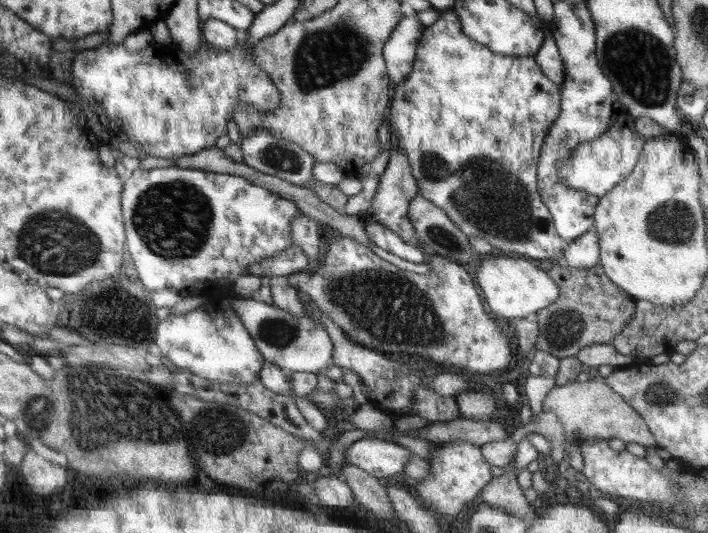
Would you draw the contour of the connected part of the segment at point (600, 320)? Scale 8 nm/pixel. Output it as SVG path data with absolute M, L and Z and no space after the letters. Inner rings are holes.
M552 262L547 270L550 277L559 285L559 298L550 306L547 306L546 309L539 310L537 314L540 335L536 340L536 349L548 352L548 354L552 354L552 356L559 359L576 357L584 346L591 346L592 344L612 345L615 338L631 324L637 309L636 299L623 288L616 286L616 283L613 283L607 277L607 273L603 266L600 266L600 263L592 268L580 270L578 268L562 267Z

